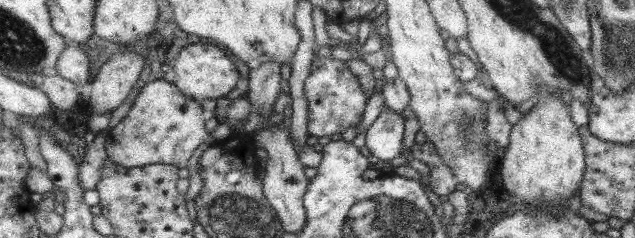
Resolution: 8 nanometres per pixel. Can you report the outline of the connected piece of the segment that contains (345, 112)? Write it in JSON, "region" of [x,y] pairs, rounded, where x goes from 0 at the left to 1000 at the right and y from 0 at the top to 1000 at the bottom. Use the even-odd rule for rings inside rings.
{"region":[[[523,235],[494,248],[490,315],[480,345],[480,391],[487,429],[487,571],[504,580],[545,555],[554,529],[562,538],[580,429],[564,328],[545,290],[542,256]]]}

